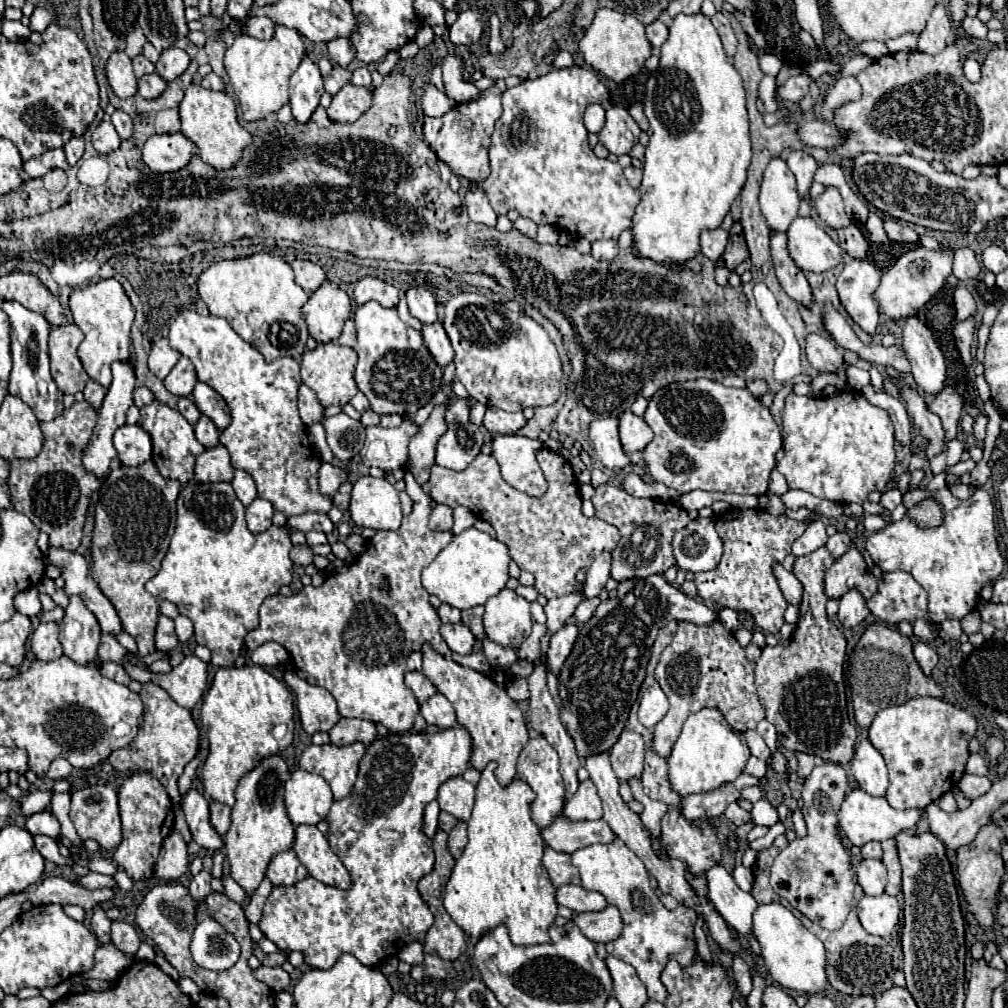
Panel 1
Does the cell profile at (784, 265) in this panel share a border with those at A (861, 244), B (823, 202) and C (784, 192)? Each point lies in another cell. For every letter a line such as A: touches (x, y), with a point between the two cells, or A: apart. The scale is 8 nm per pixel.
A: apart
B: apart
C: touches (779, 231)

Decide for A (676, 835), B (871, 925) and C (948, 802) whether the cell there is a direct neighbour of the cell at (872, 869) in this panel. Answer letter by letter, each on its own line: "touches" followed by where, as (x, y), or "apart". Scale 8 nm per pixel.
A: apart
B: touches (874, 895)
C: apart

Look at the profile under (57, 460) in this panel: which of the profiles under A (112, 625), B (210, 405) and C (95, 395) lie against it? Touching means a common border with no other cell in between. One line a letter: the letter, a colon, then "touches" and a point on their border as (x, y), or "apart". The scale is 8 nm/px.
A: touches (63, 548)
B: apart
C: touches (91, 404)

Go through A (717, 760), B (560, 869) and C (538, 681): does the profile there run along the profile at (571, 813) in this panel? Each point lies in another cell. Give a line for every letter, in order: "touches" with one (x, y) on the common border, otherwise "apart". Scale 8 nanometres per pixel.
A: apart
B: apart
C: touches (574, 792)

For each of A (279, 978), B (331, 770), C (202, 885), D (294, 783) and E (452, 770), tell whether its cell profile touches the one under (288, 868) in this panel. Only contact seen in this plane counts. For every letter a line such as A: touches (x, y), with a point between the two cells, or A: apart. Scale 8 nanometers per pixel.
A: apart
B: apart
C: apart
D: apart
E: touches (292, 884)

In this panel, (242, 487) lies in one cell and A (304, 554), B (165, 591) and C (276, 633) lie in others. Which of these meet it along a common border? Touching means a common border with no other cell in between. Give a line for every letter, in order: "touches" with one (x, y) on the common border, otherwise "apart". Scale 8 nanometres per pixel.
A: apart
B: touches (235, 495)
C: apart

